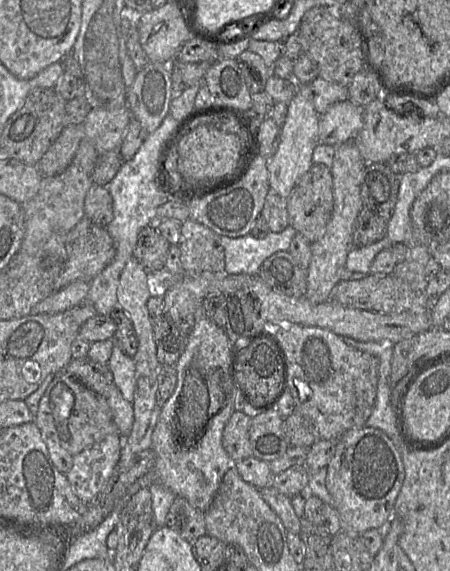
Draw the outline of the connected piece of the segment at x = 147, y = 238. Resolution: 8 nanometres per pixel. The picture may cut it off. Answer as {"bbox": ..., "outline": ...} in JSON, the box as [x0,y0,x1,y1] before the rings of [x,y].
{"bbox":[133,224,169,273],"outline":[[[154,224],[144,227],[137,239],[133,257],[147,273],[164,269],[169,242],[157,231]]]}

